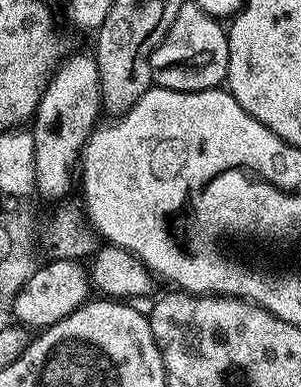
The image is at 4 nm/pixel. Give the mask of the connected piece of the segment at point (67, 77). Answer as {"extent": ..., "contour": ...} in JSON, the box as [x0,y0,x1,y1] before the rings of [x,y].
{"extent":[30,52,102,199],"contour":[[[91,52],[76,53],[59,62],[58,68],[48,79],[48,85],[40,95],[36,112],[30,121],[34,139],[34,163],[36,164],[36,188],[52,199],[60,199],[74,185],[74,170],[78,165],[84,140],[97,124],[96,116],[102,113],[100,75],[98,63]]]}

